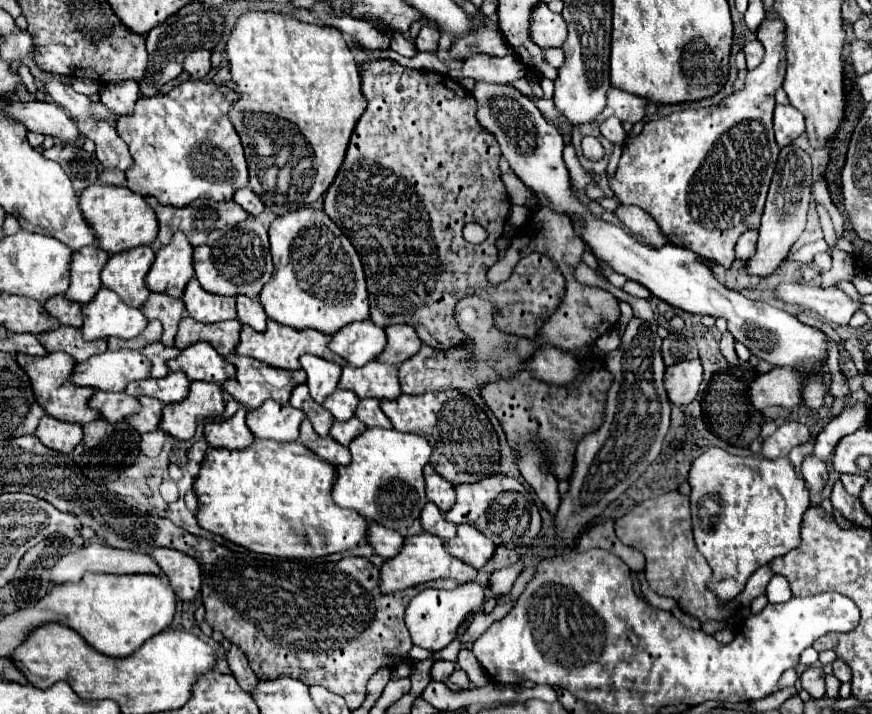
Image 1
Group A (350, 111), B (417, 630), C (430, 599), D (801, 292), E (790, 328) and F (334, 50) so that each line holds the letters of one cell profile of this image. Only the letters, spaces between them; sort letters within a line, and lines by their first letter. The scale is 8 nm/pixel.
A F
B C
D
E

